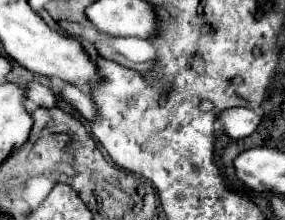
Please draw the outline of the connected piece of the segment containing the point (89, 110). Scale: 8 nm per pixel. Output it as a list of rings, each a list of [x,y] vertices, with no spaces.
[[[65,85],[63,91],[61,91],[63,99],[67,103],[71,103],[87,121],[95,121],[97,119],[97,107],[95,107],[95,101],[89,93],[73,87],[73,85]]]

